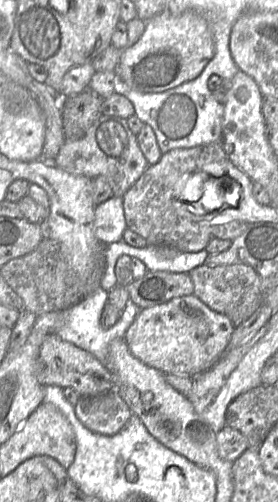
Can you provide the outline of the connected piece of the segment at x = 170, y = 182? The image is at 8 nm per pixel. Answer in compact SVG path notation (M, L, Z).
M222 142L189 149L173 149L162 154L160 160L154 165L149 165L141 177L123 195L127 228L144 238L148 245L171 246L186 253L201 251L214 239L233 241L253 223L232 221L224 224L213 224L205 221L194 221L191 219L191 215L195 215L195 212L198 213L201 208L185 203L183 190L195 172L205 172L216 178L225 178L226 174L231 175L237 169L228 159Z

